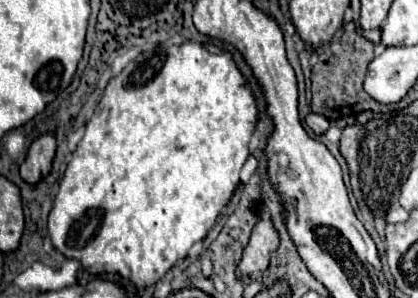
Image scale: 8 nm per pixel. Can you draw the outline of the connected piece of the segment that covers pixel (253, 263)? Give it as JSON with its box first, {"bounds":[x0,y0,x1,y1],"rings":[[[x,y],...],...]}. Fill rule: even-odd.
{"bounds":[237,218,279,282],"rings":[[[269,218],[259,220],[255,226],[255,232],[253,232],[249,244],[245,246],[243,256],[237,264],[237,278],[245,282],[255,272],[265,272],[277,246],[279,246],[279,234],[275,234],[271,220]]]}

